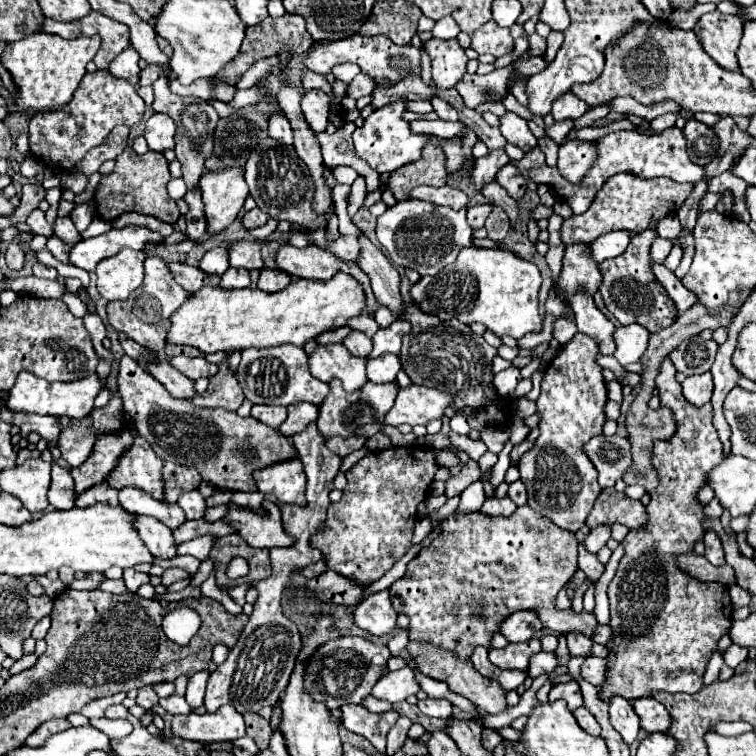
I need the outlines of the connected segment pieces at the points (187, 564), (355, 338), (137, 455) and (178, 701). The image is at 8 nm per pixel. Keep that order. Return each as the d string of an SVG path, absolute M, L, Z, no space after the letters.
M190 555L176 556L173 559L166 560L159 557L153 557L153 564L159 565L163 569L179 567L182 569L186 569L186 571L188 571L190 575L198 571L200 563L201 561Z
M352 331L352 333L346 337L344 345L346 345L346 349L350 351L350 355L362 357L362 359L366 359L366 357L370 355L370 351L372 351L372 341L370 341L362 331Z
M134 435L134 447L126 451L106 481L114 489L138 487L154 499L162 499L162 465L164 461L154 455L152 447L140 435Z
M170 695L166 699L160 699L160 705L170 713L170 715L188 715L192 709L190 705L186 703L184 697L180 695Z

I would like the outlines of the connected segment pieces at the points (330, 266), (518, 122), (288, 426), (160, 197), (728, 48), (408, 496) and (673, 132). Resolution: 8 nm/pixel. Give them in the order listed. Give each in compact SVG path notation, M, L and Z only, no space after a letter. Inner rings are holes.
M280 245L276 251L276 263L278 269L290 273L292 277L304 277L304 279L330 279L336 271L344 271L348 275L354 275L364 287L366 287L366 311L374 311L378 303L374 303L374 295L370 295L370 281L366 279L366 273L352 263L352 261L342 261L328 251L322 251L316 245L308 245L304 249L292 247L292 245Z
M506 111L502 117L500 117L500 125L498 125L500 133L506 137L508 143L516 145L516 147L522 147L524 151L530 151L538 145L536 137L532 135L532 131L528 129L528 123L526 119L522 119L520 115L512 113L512 111Z
M298 403L298 405L290 405L288 407L288 417L286 421L278 427L278 431L284 437L292 437L300 431L304 431L310 423L314 423L318 419L318 407L314 407L312 403Z
M126 147L124 153L116 159L114 171L110 175L102 175L102 179L100 179L98 193L94 197L98 215L106 221L114 221L122 213L136 211L142 215L158 217L158 219L168 221L168 223L176 223L180 217L180 211L178 211L176 201L172 201L168 191L166 191L166 185L170 179L172 177L168 171L168 161L162 153L148 151L146 155L140 157L132 151L132 147Z
M718 9L704 13L694 31L700 33L704 51L724 69L738 71L736 49L742 37L742 21L736 15L724 15Z
M416 445L368 453L358 463L354 463L350 471L346 471L348 485L342 491L342 499L338 503L330 503L326 523L322 531L314 535L314 539L310 539L310 547L322 551L326 567L336 571L338 575L364 587L378 581L380 575L386 573L386 565L394 565L412 547L414 525L418 519L416 507L420 501L426 499L426 491L434 481L436 469L438 463L434 461L434 453L428 449L424 451L422 447Z
M670 127L654 135L640 135L636 131L616 131L616 133L608 133L596 143L598 143L598 163L590 169L590 175L586 175L586 179L578 183L578 187L574 187L574 183L566 183L562 175L548 165L532 169L530 179L536 183L548 183L552 191L572 207L574 213L584 213L592 205L596 193L602 189L606 179L622 171L634 171L634 175L642 175L642 179L666 175L678 183L688 183L688 181L698 183L704 177L704 169L696 163L690 163L690 157L686 153L686 139L678 127Z

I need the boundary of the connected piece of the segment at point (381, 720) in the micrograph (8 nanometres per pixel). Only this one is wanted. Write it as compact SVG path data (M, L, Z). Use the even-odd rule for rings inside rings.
M346 705L342 707L342 725L352 731L358 733L362 737L366 737L376 751L384 751L386 749L386 735L392 729L392 725L396 723L396 719L400 717L396 711L388 711L388 713L370 713L368 709L364 709L362 705Z

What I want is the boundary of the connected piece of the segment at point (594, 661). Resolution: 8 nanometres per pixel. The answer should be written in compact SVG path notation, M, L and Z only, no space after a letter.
M600 657L584 659L584 663L582 663L582 677L586 681L590 681L592 685L600 687L608 679L608 663L606 663L606 659L600 659Z

